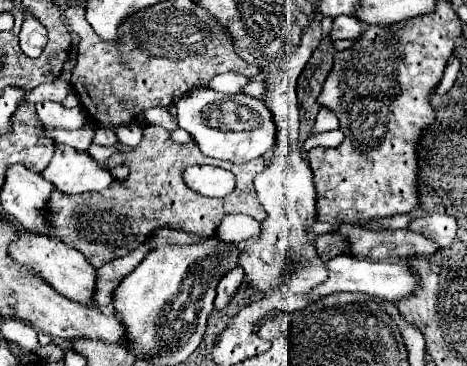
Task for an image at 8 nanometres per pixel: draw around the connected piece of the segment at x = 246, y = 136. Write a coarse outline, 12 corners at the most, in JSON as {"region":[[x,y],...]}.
{"region":[[197,88],[175,104],[205,156],[245,164],[277,142],[259,98]]}

